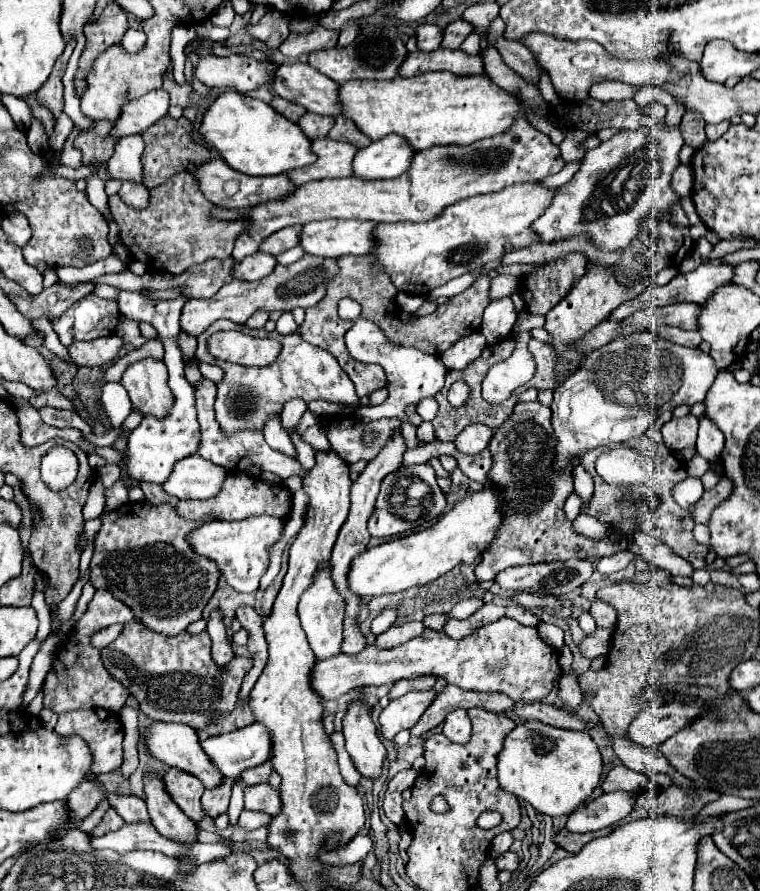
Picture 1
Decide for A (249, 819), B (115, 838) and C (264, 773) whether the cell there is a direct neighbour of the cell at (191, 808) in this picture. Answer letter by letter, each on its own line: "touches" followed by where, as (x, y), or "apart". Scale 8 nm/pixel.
A: apart
B: apart
C: apart

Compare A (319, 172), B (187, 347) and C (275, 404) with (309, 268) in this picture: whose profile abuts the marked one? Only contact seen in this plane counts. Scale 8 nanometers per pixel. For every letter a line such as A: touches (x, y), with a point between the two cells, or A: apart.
A: apart
B: touches (188, 333)
C: touches (220, 319)

